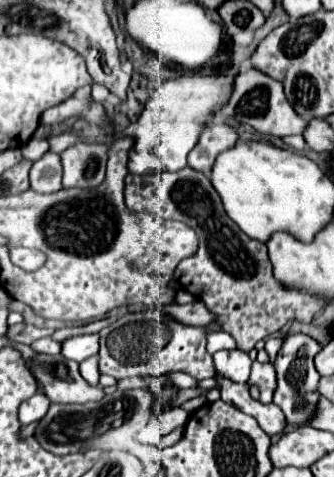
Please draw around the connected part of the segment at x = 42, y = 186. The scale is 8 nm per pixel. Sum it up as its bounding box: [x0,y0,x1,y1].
[31,151,61,193]

